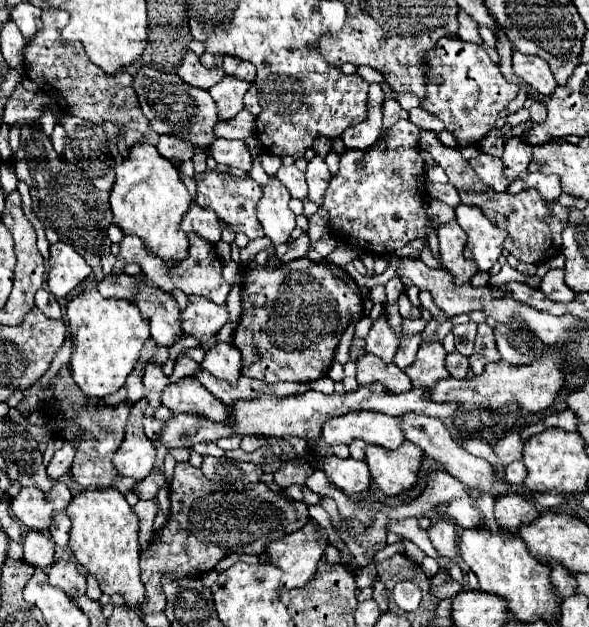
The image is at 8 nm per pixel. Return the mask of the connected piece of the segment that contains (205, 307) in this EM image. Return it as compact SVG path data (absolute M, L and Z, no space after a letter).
M191 295L187 303L187 313L195 313L195 311L199 311L199 315L187 321L193 321L193 335L199 337L199 341L209 341L229 321L229 313L225 305L215 305L209 303L205 297Z

